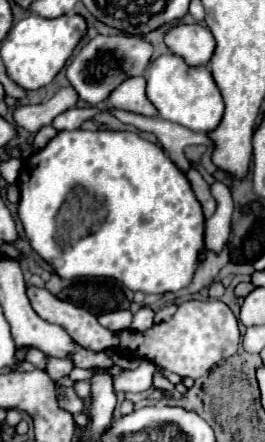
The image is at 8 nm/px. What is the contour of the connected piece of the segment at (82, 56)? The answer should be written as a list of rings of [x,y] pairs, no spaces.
[[[98,33],[94,39],[90,39],[80,53],[74,57],[74,61],[66,69],[66,77],[70,85],[78,91],[78,97],[84,99],[90,105],[102,103],[110,97],[112,89],[116,89],[122,81],[128,77],[140,77],[148,69],[152,61],[154,45],[146,41],[142,35],[102,35]]]

